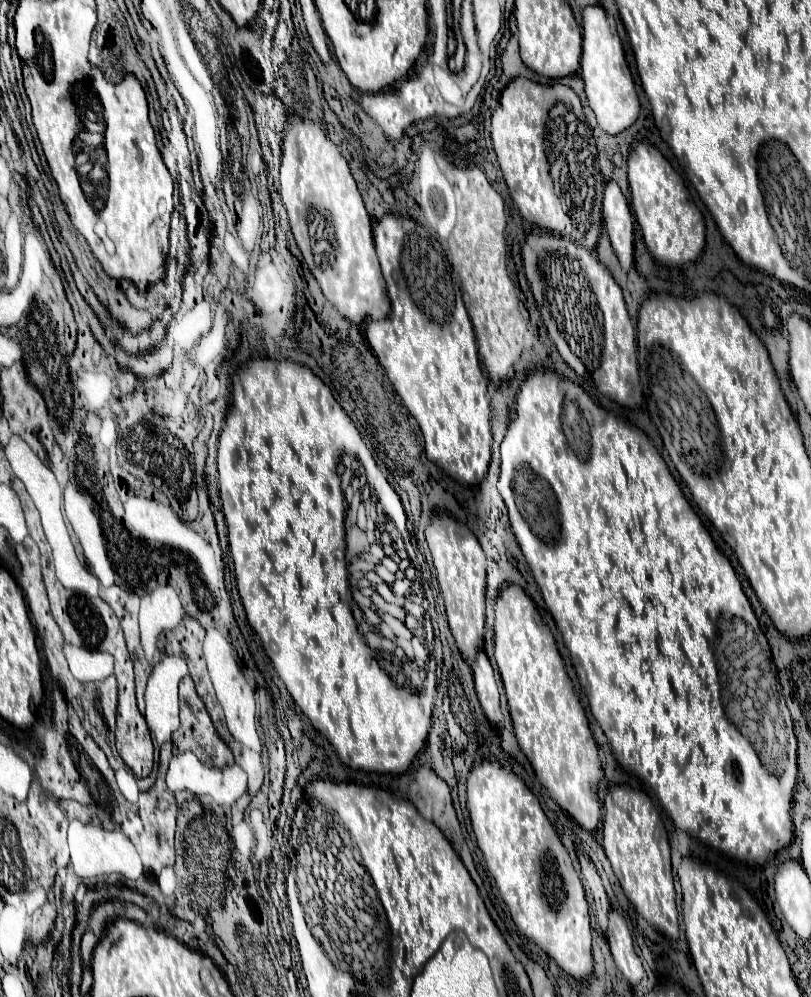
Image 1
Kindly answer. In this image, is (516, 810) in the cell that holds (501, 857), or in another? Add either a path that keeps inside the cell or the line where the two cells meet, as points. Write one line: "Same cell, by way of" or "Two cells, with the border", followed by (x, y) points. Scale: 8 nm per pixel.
Same cell, by way of (499, 820)

